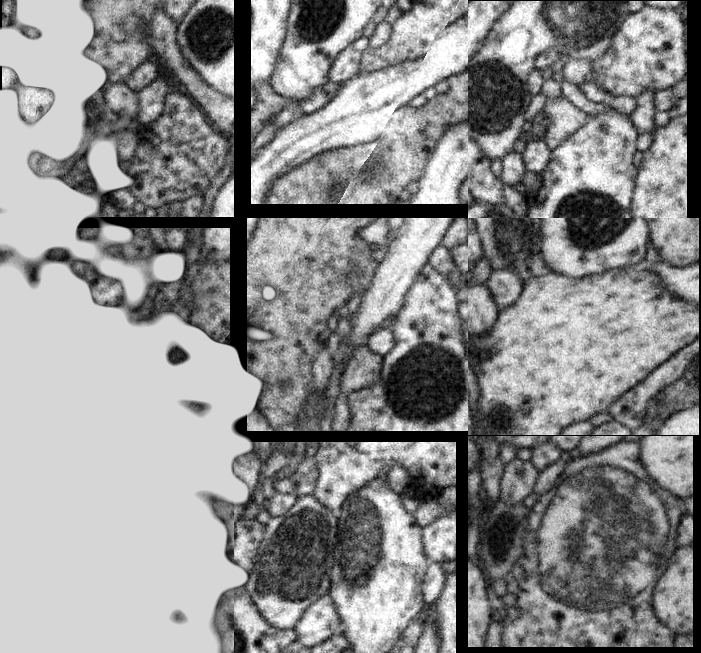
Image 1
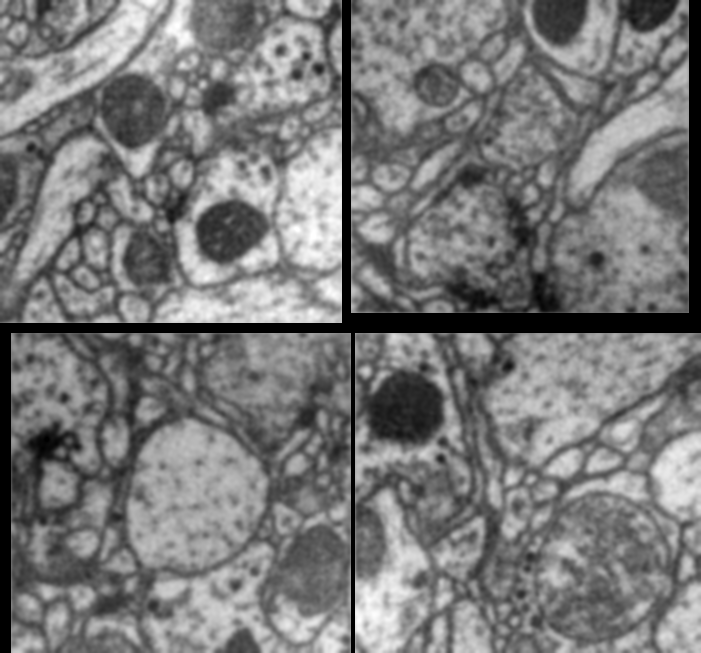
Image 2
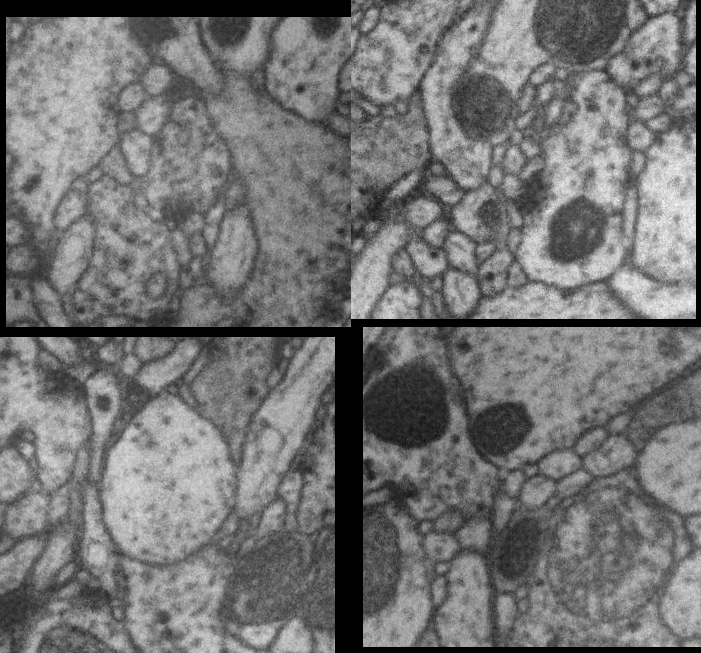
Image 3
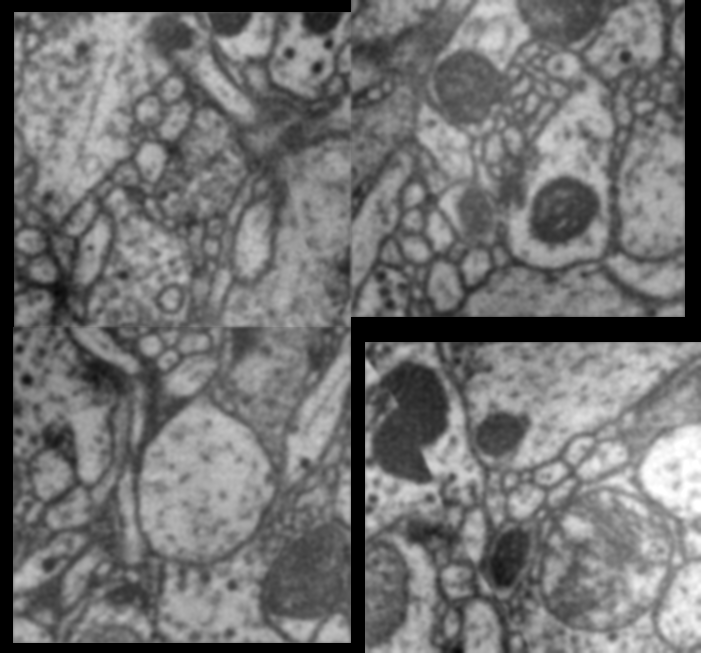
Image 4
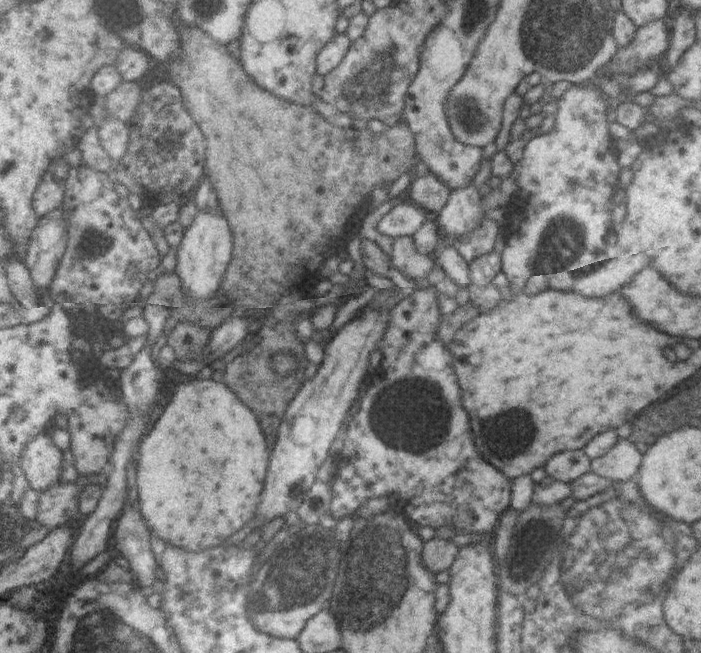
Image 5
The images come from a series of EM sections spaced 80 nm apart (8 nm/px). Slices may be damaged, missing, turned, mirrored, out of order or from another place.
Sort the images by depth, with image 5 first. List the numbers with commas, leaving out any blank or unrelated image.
5, 3, 4, 1, 2

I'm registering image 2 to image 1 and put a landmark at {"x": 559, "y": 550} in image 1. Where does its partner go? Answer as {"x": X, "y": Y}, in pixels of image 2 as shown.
{"x": 560, "y": 578}

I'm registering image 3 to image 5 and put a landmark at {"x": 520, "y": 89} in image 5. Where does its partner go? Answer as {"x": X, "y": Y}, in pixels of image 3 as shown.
{"x": 533, "y": 79}

